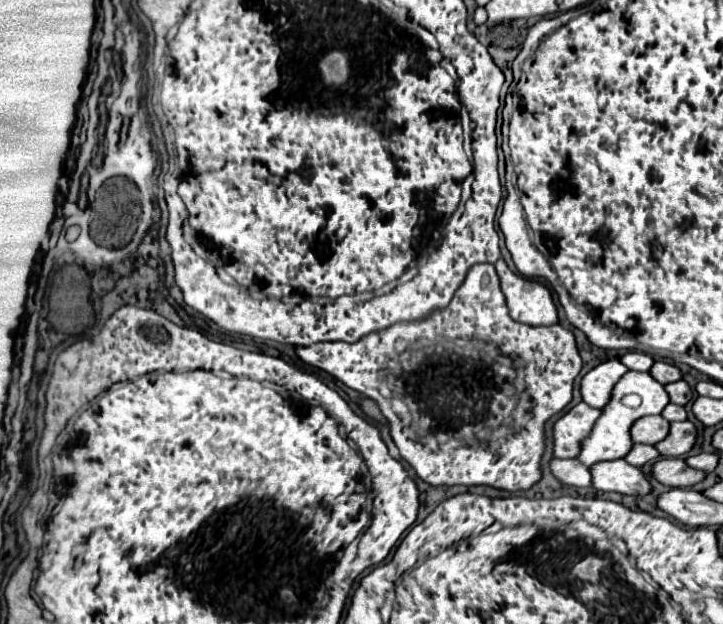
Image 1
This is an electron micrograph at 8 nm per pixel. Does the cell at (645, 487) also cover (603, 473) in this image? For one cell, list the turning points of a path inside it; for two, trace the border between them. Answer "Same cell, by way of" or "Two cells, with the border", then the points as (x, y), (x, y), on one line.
Same cell, by way of (631, 484)

